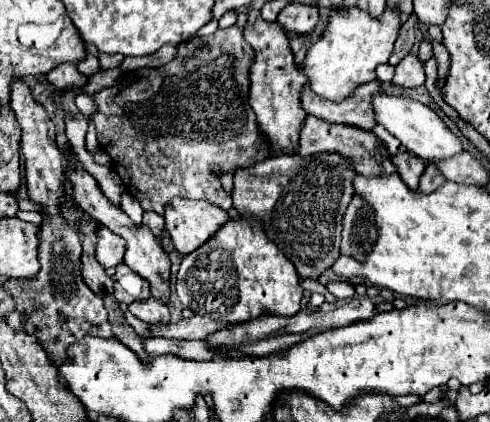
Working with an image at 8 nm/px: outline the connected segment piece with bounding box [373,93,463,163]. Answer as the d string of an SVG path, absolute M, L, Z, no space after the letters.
M379 93L373 99L373 109L375 109L379 125L383 125L391 135L395 135L403 143L403 147L407 147L409 151L413 151L415 155L419 155L421 159L425 159L429 163L449 159L463 151L461 139L443 123L443 119L431 107L427 107L419 101L413 101L403 95L397 97L397 95Z

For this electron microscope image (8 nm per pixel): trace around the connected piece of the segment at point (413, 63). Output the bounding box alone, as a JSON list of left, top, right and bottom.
[393,55,425,89]

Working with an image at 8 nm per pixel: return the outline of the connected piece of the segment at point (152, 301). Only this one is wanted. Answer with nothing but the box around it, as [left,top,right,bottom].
[129,297,169,323]

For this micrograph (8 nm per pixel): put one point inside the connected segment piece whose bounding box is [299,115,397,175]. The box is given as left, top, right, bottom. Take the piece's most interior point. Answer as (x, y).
(363, 148)

